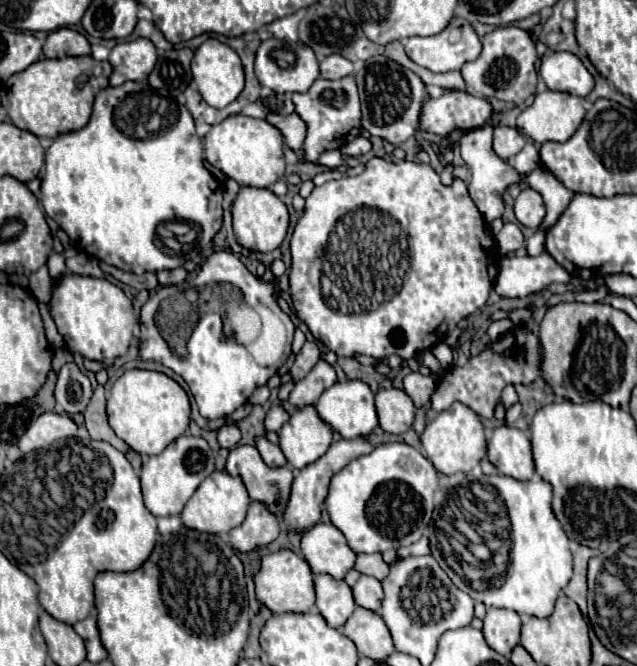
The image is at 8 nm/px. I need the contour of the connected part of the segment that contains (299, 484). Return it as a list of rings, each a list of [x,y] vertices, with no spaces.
[[[367,437],[339,439],[339,441],[331,443],[329,451],[323,457],[319,457],[315,463],[301,469],[299,475],[295,475],[295,481],[293,481],[293,487],[291,487],[291,499],[289,499],[289,505],[287,505],[287,511],[285,511],[285,525],[291,531],[303,531],[303,529],[313,527],[319,521],[321,507],[323,507],[323,501],[327,497],[327,485],[329,485],[331,475],[341,471],[349,461],[353,461],[361,455],[367,455],[369,451],[373,451],[373,447],[375,445]]]

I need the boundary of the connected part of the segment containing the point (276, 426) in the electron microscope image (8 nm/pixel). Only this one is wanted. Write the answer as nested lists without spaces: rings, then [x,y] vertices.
[[[281,405],[271,407],[267,417],[265,417],[265,429],[267,431],[279,431],[283,427],[283,423],[287,423],[287,421],[289,421],[289,413]]]

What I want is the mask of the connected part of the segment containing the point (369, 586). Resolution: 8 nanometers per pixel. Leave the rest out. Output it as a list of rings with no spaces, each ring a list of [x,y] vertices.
[[[361,575],[359,581],[357,581],[355,587],[353,587],[353,597],[355,597],[355,603],[357,603],[359,607],[377,611],[377,609],[381,607],[381,601],[383,601],[381,583],[379,583],[375,577]]]

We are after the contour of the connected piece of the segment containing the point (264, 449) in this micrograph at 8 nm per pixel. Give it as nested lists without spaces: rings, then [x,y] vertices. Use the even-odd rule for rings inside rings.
[[[265,435],[261,437],[255,437],[255,447],[257,451],[261,453],[261,459],[269,465],[269,467],[283,467],[287,461],[285,461],[285,455],[281,453],[279,445],[271,443]]]

